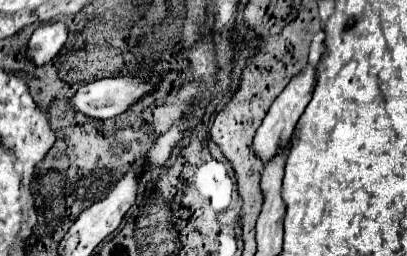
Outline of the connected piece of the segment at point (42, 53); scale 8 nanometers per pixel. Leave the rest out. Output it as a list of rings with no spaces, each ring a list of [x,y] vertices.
[[[54,22],[54,24],[42,24],[28,40],[24,58],[34,64],[34,66],[44,66],[48,64],[62,48],[66,42],[68,30],[64,22]]]

